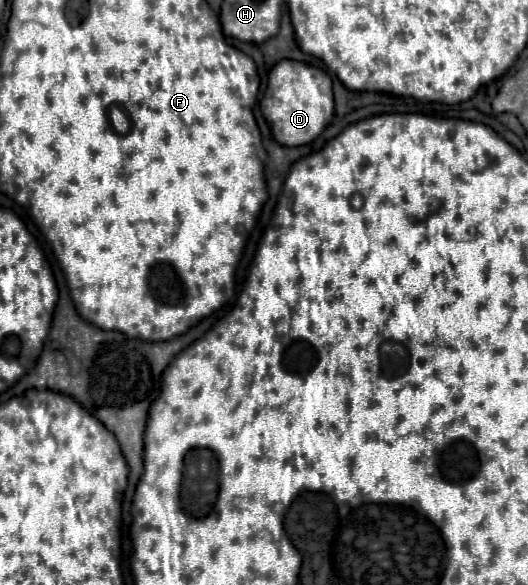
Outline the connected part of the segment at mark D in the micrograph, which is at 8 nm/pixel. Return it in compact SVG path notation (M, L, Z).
M282 60L268 76L268 92L260 102L262 114L268 120L272 134L282 146L304 146L316 140L334 114L334 96L330 76L314 66Z

